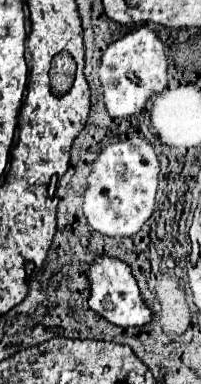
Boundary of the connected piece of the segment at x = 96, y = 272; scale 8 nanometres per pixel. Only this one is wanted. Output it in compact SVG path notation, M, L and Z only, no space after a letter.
M96 256L90 266L88 266L88 282L90 282L90 308L94 312L98 312L100 316L104 316L108 322L116 324L116 326L142 326L146 322L150 322L152 312L150 308L144 304L140 288L136 284L136 278L132 276L130 266L120 260L120 258L112 258L112 256Z

